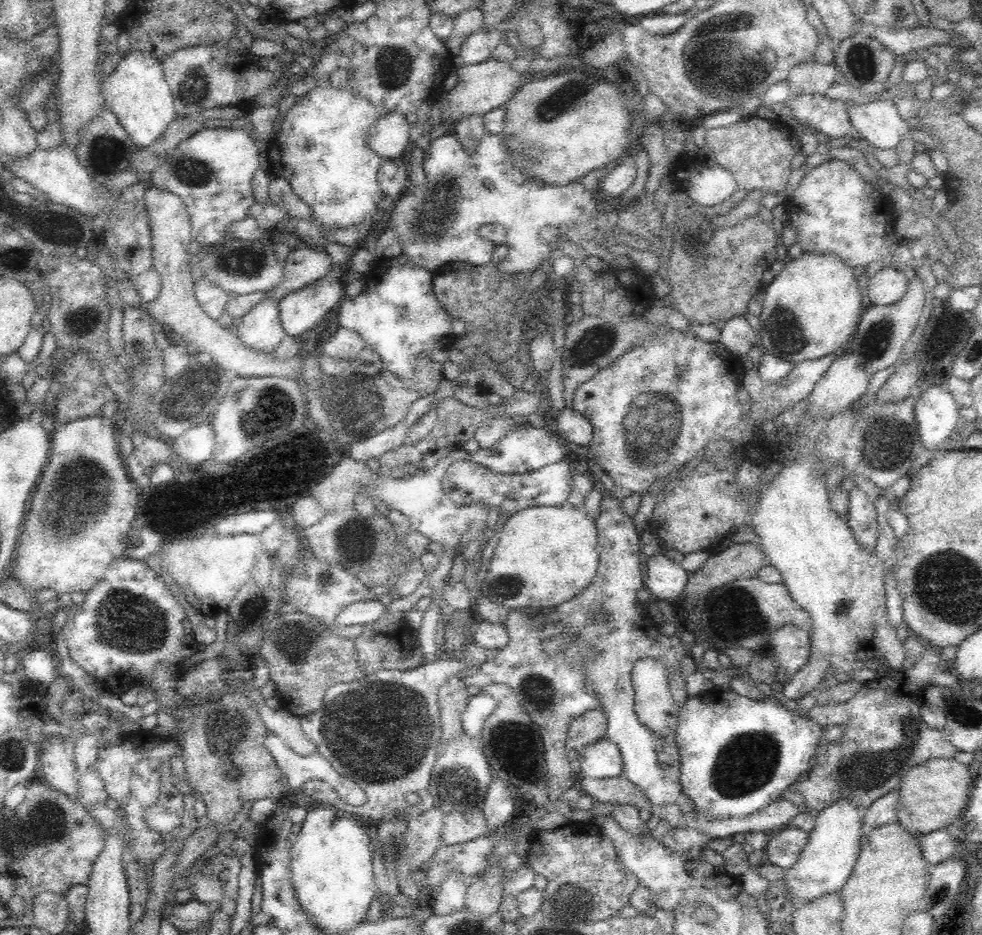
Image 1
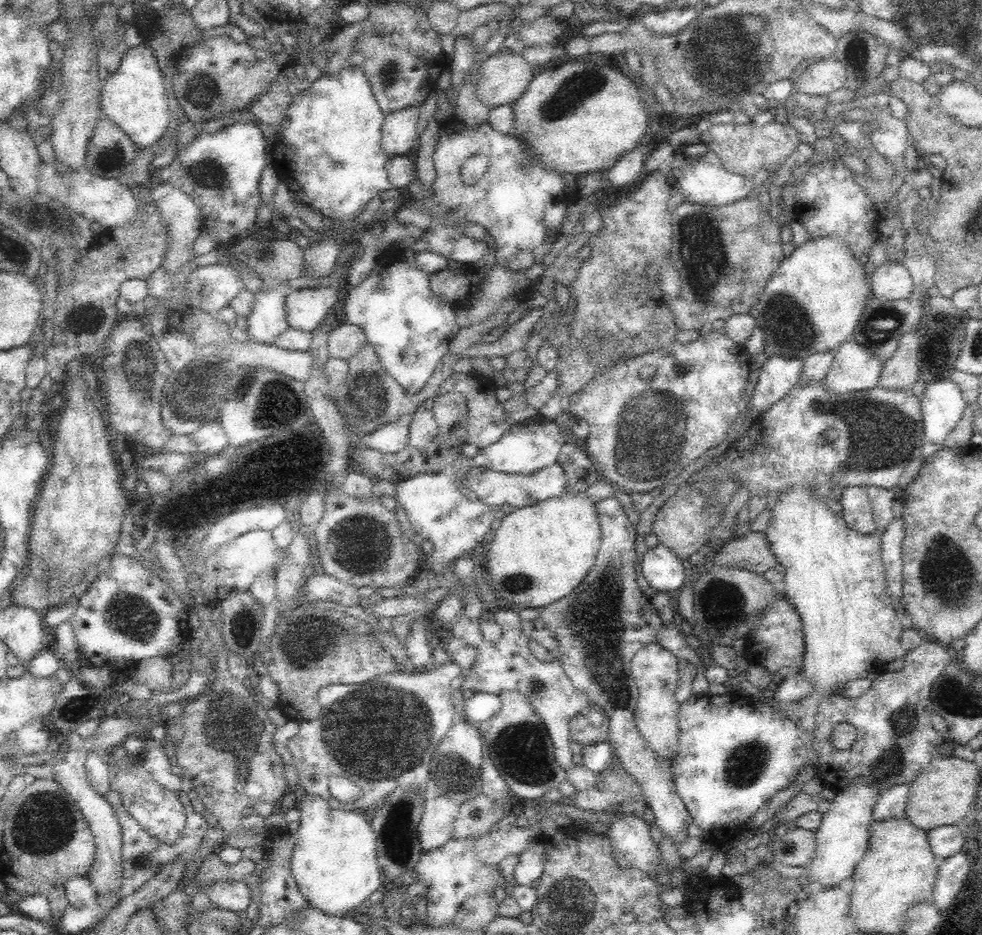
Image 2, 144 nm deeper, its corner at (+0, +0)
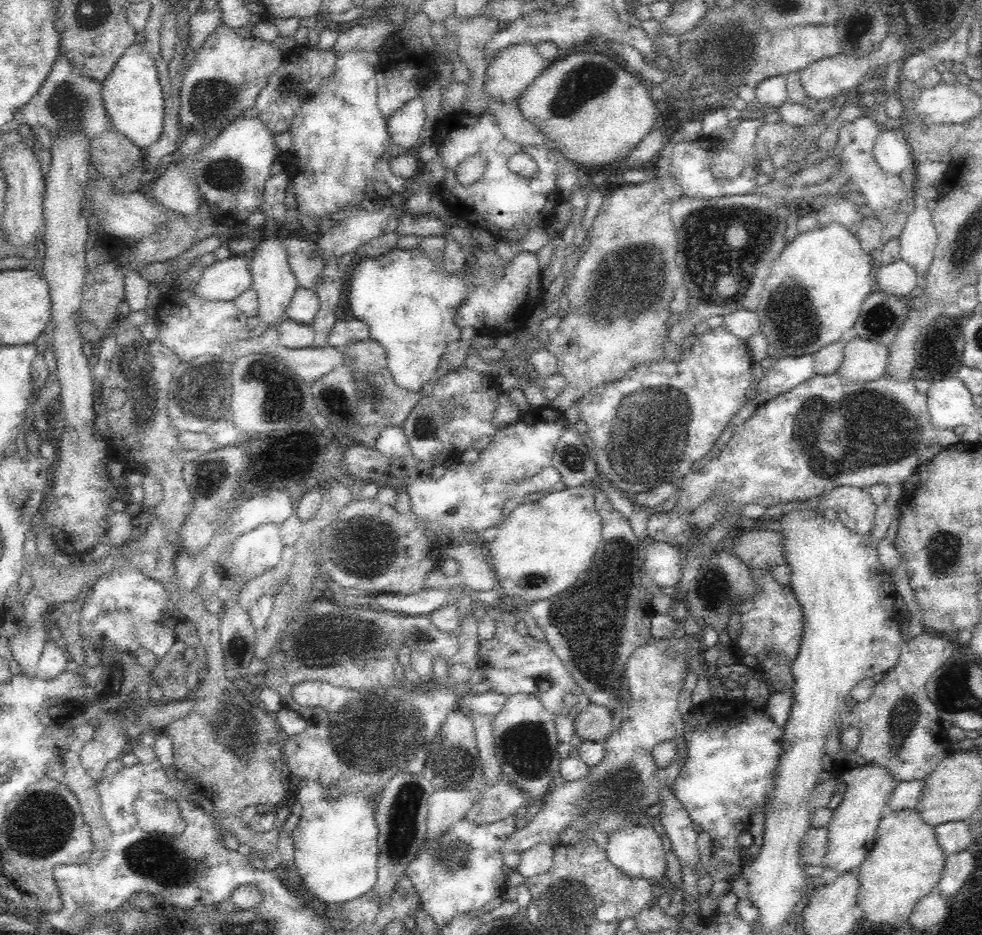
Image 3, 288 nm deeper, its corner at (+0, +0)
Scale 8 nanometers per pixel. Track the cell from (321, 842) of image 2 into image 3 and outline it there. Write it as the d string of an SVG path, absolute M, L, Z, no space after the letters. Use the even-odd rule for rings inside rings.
M302 782L298 792L298 802L304 808L300 816L298 828L292 832L294 838L294 862L296 870L316 900L326 904L346 906L346 902L354 902L356 898L364 898L370 890L374 890L378 882L378 826L376 826L376 808L374 800L366 800L360 794L342 794L340 798L328 800L328 792L318 782Z

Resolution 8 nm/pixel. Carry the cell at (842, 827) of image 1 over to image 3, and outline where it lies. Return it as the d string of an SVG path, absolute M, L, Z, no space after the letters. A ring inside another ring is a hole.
M860 766L856 770L848 770L838 776L838 782L846 784L848 790L844 792L842 804L834 810L832 822L828 822L828 850L822 866L842 874L852 874L870 854L876 842L878 822L884 818L888 808L888 796L892 796L898 782L880 766Z

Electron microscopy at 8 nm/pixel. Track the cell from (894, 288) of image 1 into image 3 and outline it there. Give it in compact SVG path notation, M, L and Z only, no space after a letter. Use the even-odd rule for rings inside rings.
M902 260L892 262L888 266L880 266L876 272L876 290L886 296L914 296L920 292L918 276L912 266Z

